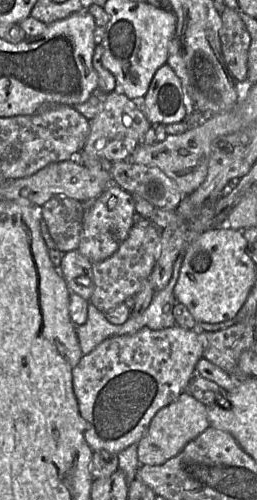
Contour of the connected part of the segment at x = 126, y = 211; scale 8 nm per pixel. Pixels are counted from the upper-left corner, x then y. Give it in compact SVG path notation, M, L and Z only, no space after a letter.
M115 183L91 203L85 205L82 233L77 250L92 263L96 263L113 255L126 240L134 225L135 205L133 196Z

